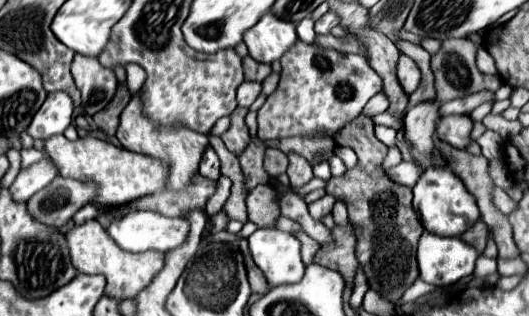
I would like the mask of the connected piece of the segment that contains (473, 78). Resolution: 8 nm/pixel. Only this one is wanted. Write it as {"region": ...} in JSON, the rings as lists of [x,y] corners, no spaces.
{"region":[[[469,39],[441,41],[441,49],[435,55],[431,55],[431,69],[435,75],[435,91],[437,91],[439,101],[445,103],[445,101],[465,97],[465,95],[471,95],[471,93],[477,93],[483,89],[489,89],[489,91],[499,89],[499,85],[501,85],[499,77],[487,77],[487,75],[481,75],[481,71],[477,71],[475,53],[477,53],[477,47]]]}

